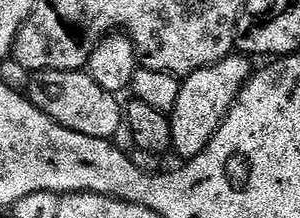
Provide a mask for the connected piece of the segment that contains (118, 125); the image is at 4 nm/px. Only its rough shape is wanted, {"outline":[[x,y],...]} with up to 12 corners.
{"outline":[[45,71],[27,96],[76,133],[116,138],[118,94],[85,71]]}

